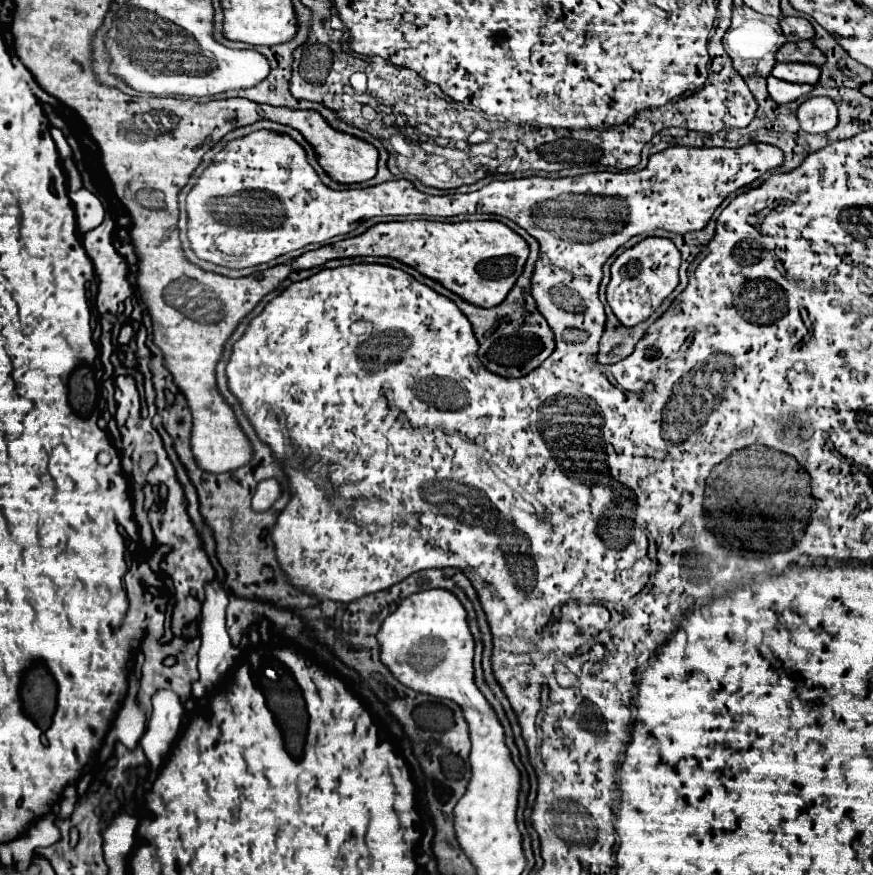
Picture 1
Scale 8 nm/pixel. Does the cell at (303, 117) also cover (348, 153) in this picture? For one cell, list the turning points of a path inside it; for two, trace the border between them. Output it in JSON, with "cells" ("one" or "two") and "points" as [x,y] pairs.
{"cells":"one","points":[[306,129],[336,151]]}

